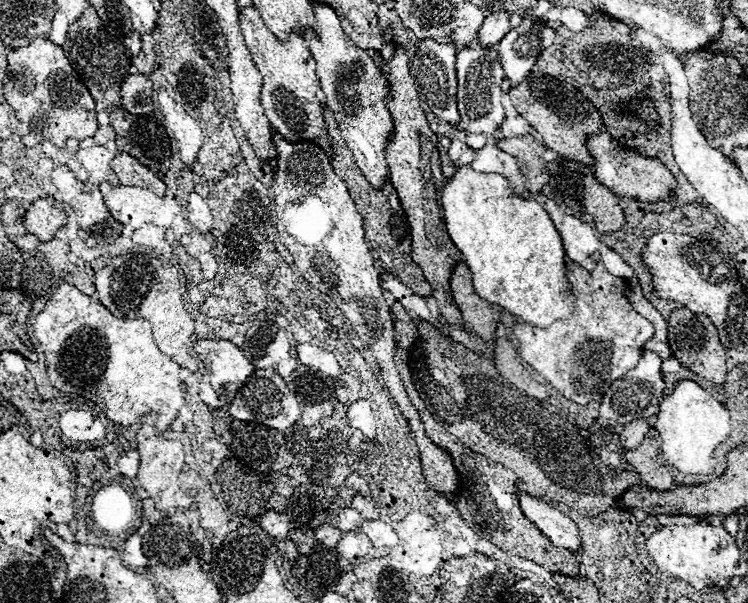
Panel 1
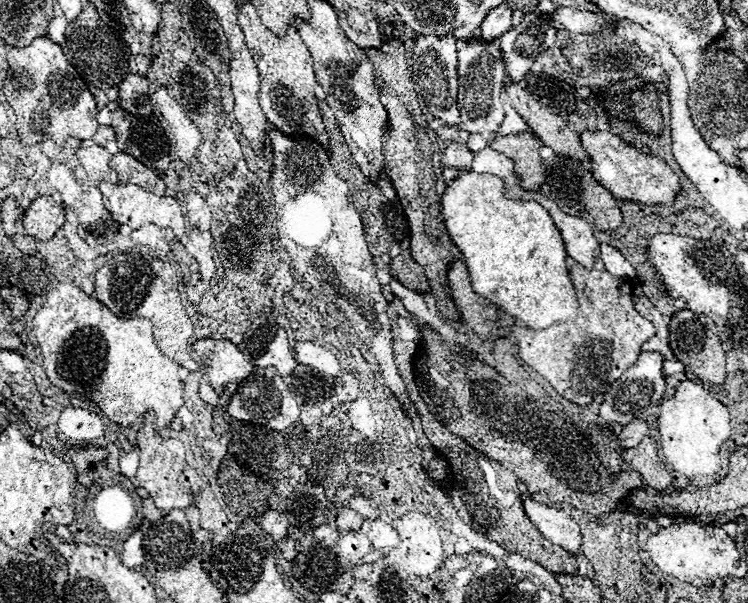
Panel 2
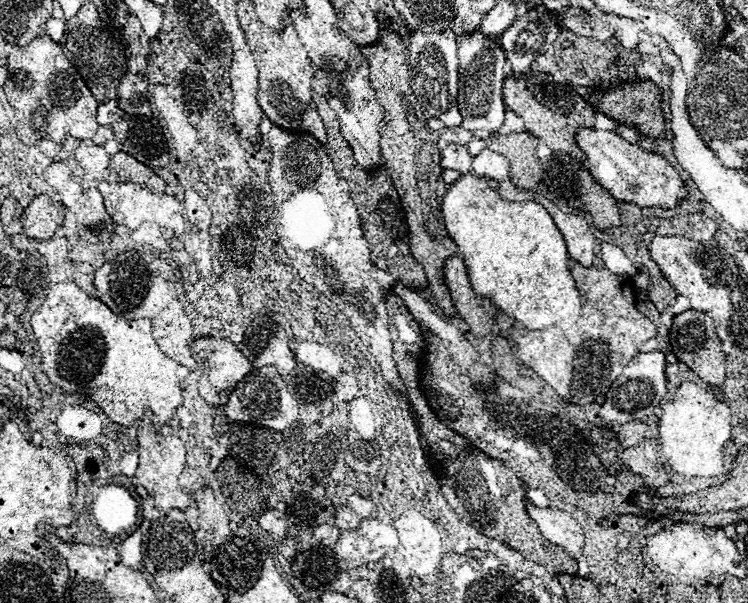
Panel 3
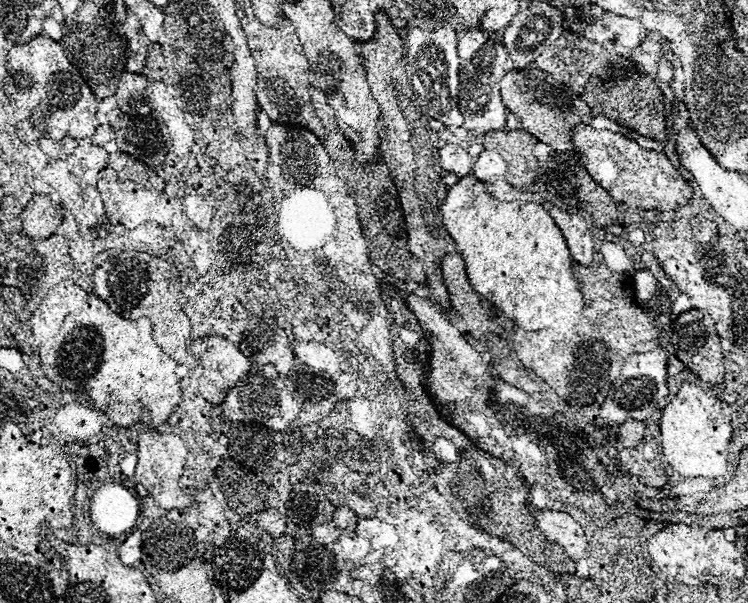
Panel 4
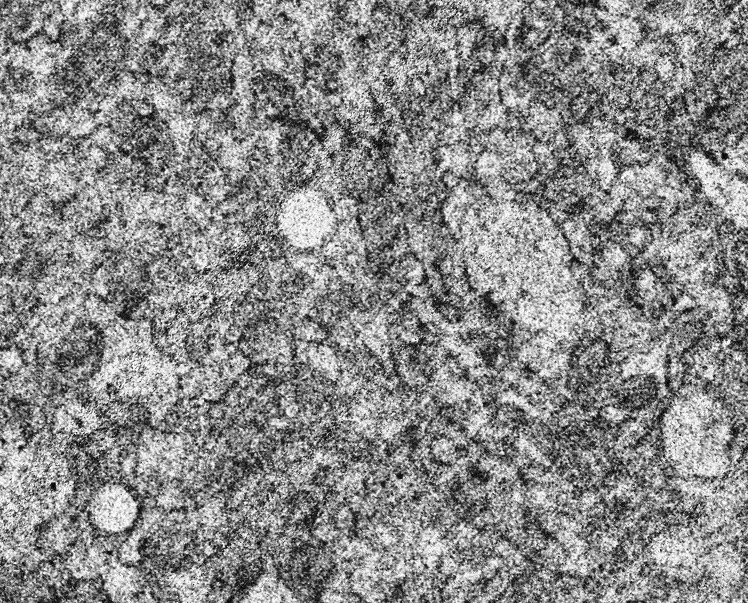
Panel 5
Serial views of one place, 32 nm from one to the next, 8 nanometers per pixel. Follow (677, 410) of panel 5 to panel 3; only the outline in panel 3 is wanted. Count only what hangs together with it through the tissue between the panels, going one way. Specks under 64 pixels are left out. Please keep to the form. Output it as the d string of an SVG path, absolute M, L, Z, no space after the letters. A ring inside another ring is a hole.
M682 382L672 400L662 406L658 420L658 434L662 456L670 468L682 476L708 476L718 478L724 472L722 450L730 440L732 426L728 406L718 402L706 388L696 382Z

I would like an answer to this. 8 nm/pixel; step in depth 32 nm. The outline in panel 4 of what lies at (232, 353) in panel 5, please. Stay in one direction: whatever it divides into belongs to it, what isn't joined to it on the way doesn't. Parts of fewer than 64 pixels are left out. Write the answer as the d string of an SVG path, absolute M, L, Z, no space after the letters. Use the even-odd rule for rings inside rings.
M198 338L190 350L198 354L204 364L200 380L200 394L212 406L220 406L228 390L250 370L250 360L240 348L224 338Z

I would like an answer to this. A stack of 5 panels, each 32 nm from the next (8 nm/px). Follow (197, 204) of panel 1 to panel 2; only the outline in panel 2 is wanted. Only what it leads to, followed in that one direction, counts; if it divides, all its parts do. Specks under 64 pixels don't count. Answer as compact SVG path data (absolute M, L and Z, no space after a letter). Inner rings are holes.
M194 192L188 194L188 220L198 230L210 230L210 226L212 226L210 208L206 206L204 198L194 194Z

